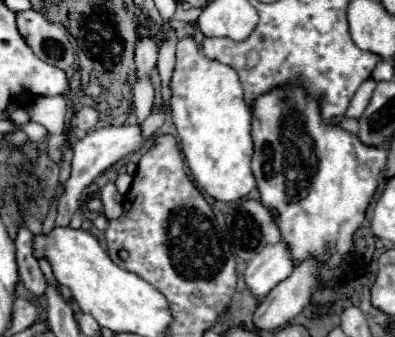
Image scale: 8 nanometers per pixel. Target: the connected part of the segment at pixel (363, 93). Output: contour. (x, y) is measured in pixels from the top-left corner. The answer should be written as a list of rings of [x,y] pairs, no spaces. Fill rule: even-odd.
[[[367,79],[367,81],[357,89],[357,93],[355,93],[355,97],[353,97],[353,101],[351,101],[351,105],[349,105],[349,109],[347,109],[345,117],[359,119],[359,117],[363,115],[363,111],[365,111],[365,107],[367,107],[367,103],[369,103],[369,99],[371,99],[373,87],[375,87],[375,81],[373,81],[373,79]]]

